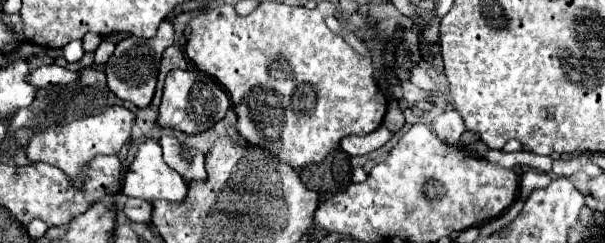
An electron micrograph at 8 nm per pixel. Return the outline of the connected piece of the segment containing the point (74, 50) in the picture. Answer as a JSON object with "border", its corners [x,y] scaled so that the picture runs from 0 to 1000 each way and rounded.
{"border":[[[121,165],[114,173],[107,198],[101,198],[101,222],[111,255],[127,255],[137,230],[137,198],[134,198],[134,165]]]}

